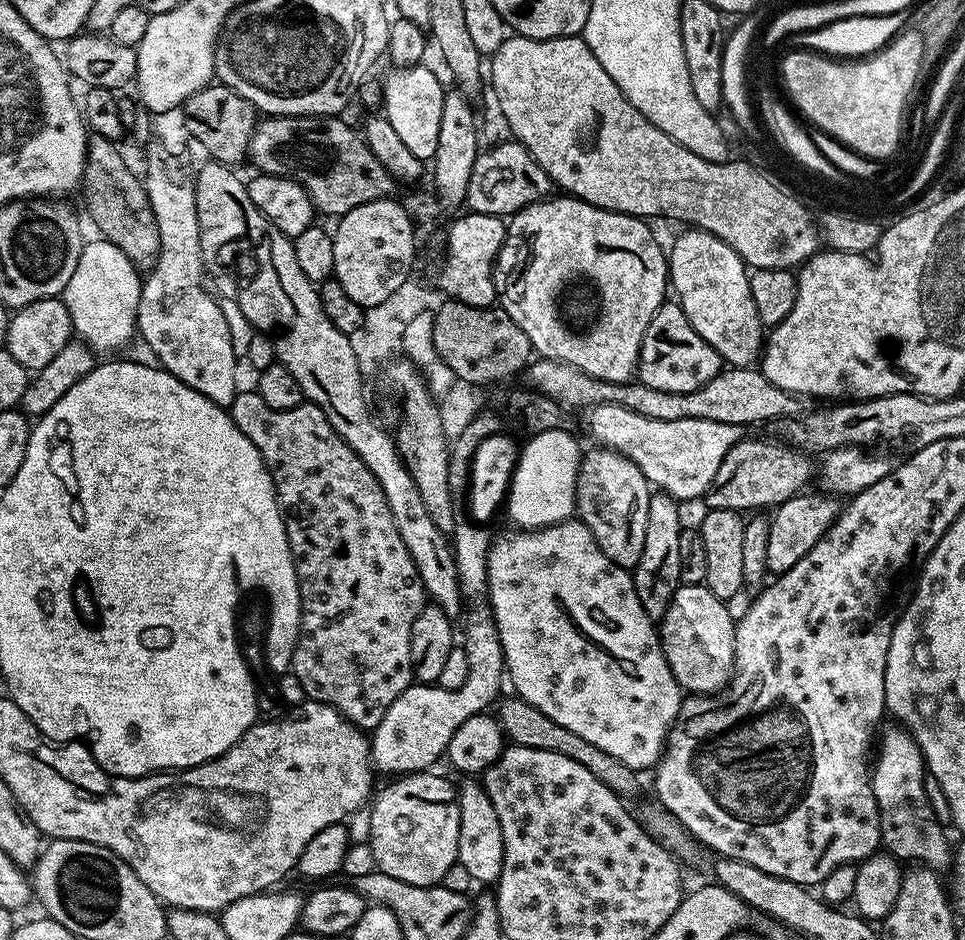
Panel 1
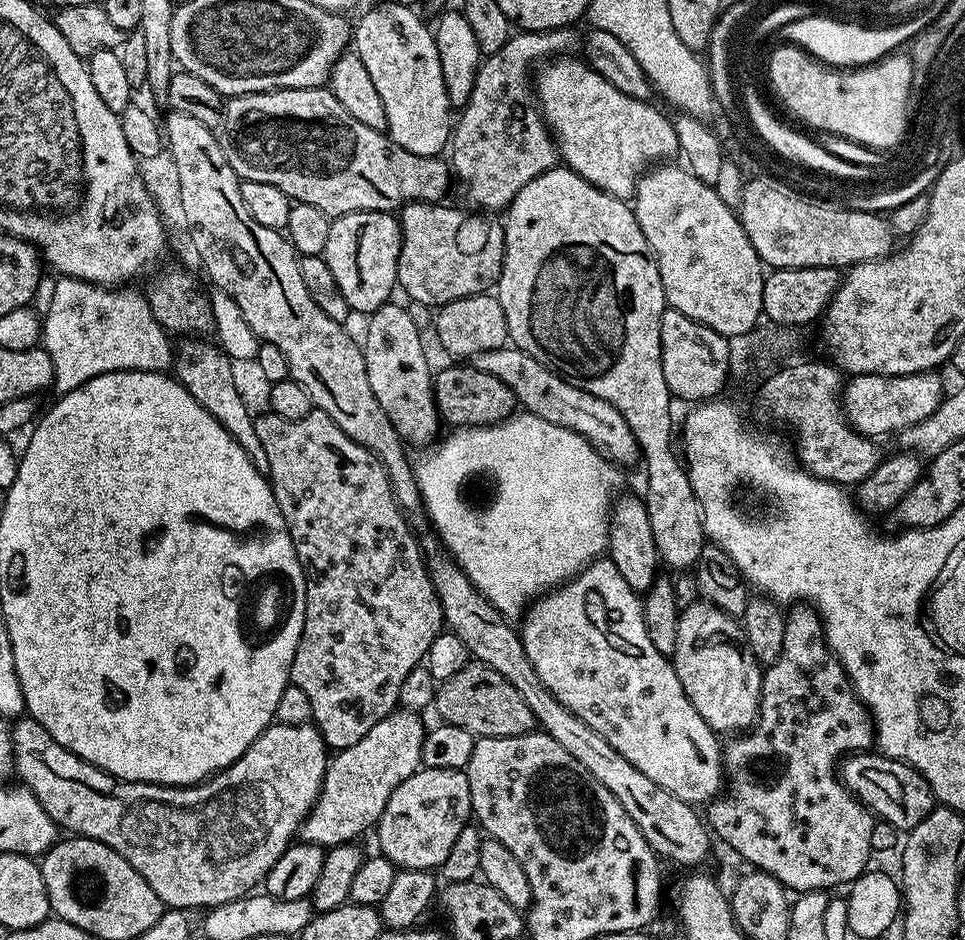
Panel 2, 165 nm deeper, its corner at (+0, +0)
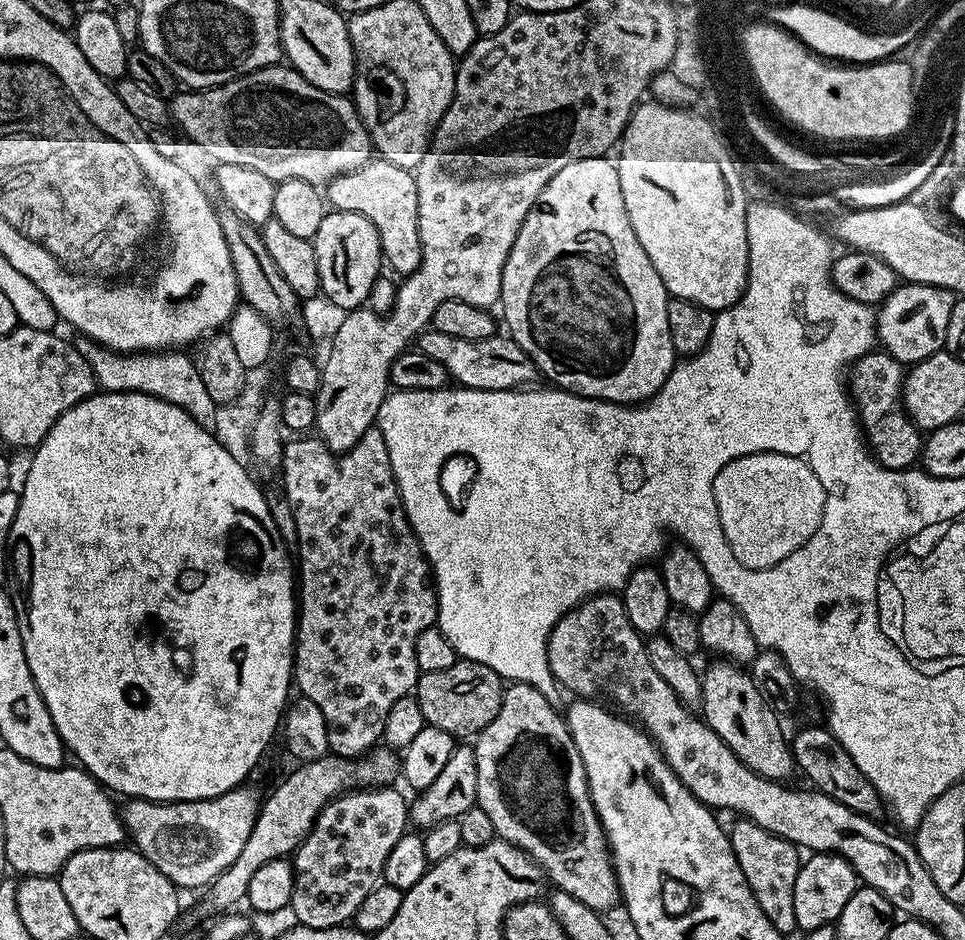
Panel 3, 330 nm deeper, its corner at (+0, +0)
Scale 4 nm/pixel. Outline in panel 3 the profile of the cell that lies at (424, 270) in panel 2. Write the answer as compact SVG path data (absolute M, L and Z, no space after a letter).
M373 158L367 164L350 174L342 174L334 178L326 186L326 200L335 211L353 212L362 214L378 230L380 239L380 254L385 265L388 264L397 272L397 277L403 278L411 275L420 265L420 235L418 234L418 186L416 177L407 168L399 168L390 163L389 160Z

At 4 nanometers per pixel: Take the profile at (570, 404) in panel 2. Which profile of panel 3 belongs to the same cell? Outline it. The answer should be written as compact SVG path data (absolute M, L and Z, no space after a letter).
M428 330L419 337L418 348L435 362L440 362L448 371L449 377L461 388L482 390L523 388L531 385L535 381L532 379L537 379L538 376L536 363L504 334L497 334L485 340L467 340Z

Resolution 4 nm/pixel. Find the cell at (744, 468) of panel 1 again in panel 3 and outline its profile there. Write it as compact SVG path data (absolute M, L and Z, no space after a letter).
M873 350L856 360L846 380L857 417L866 433L866 443L876 461L890 470L913 467L919 461L924 445L921 429L904 411L902 393L905 375L905 365L899 360L886 351Z

